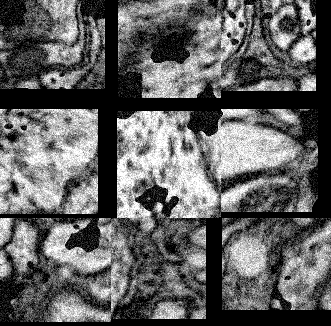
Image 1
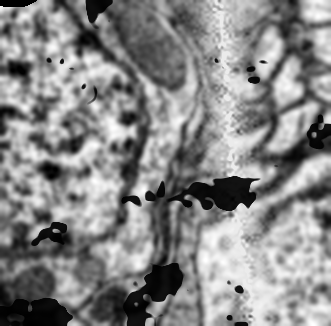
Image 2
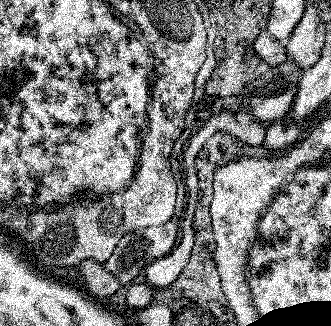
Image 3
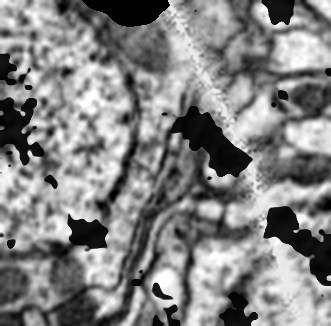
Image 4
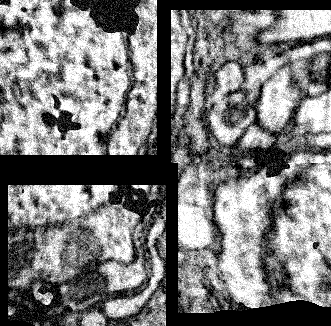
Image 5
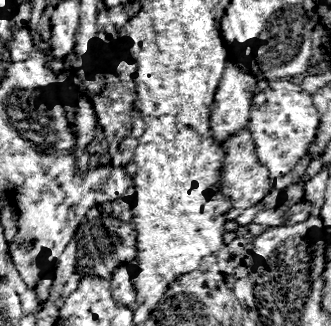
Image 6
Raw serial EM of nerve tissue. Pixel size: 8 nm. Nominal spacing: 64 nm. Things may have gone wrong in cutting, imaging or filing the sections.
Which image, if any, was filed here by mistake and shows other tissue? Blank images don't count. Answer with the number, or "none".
6

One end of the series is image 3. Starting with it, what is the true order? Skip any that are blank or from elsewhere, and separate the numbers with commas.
3, 2, 4, 5, 1

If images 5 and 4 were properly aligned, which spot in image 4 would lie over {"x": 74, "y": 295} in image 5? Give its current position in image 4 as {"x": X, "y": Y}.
{"x": 57, "y": 325}

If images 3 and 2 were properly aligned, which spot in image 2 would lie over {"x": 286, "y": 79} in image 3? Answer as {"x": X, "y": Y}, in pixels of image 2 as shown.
{"x": 271, "y": 110}

